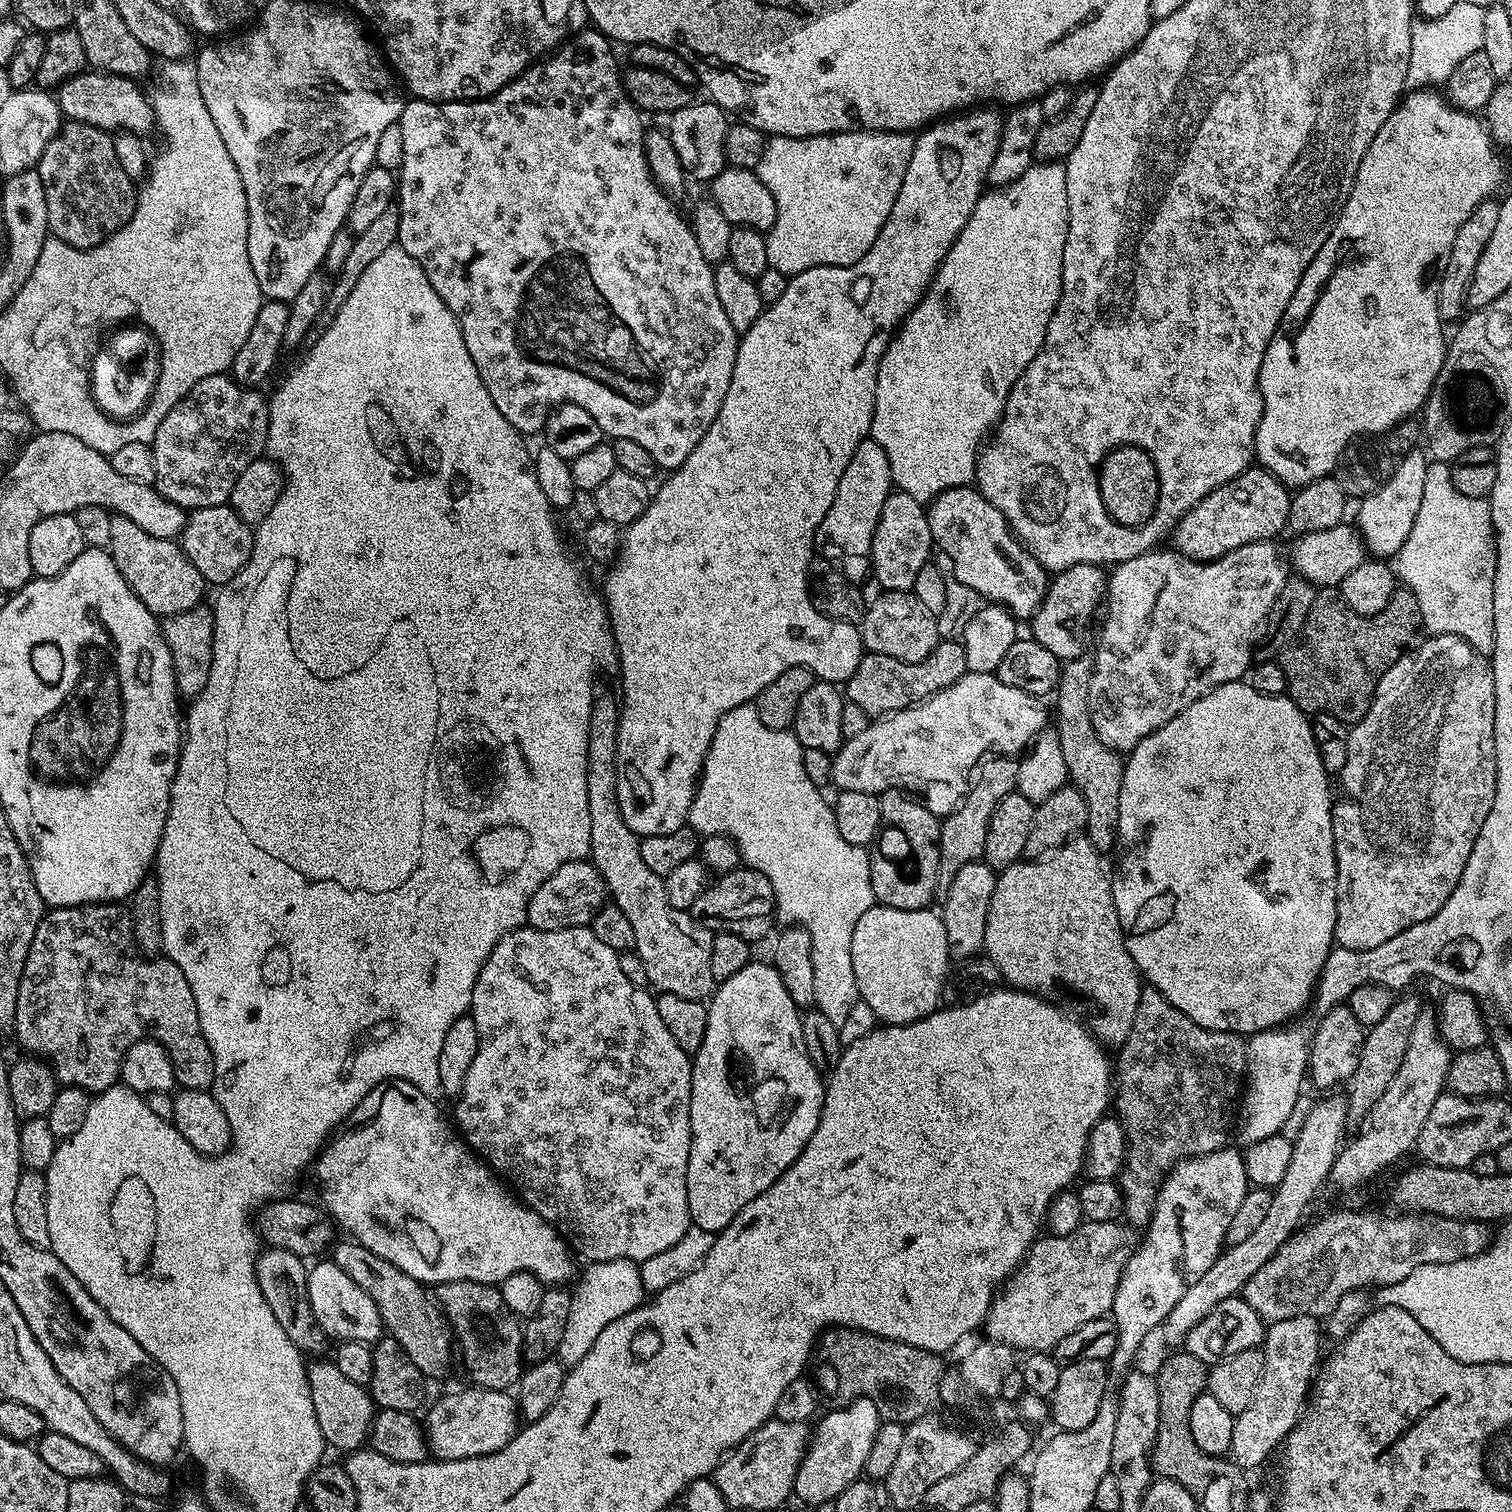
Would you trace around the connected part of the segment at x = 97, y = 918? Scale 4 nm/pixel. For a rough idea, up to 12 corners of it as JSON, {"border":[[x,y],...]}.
{"border":[[120,902],[45,911],[14,1040],[105,1092],[157,1040],[180,1088],[216,1077],[196,995]]}

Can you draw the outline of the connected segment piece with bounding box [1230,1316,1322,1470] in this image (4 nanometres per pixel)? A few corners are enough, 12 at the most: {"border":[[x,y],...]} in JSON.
{"border":[[1315,1316],[1271,1321],[1230,1459],[1256,1468],[1300,1420],[1321,1363]]}

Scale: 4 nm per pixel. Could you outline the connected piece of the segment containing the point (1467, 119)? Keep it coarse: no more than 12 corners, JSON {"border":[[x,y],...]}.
{"border":[[1412,90],[1374,134],[1260,371],[1295,490],[1415,417],[1440,276],[1504,180]]}

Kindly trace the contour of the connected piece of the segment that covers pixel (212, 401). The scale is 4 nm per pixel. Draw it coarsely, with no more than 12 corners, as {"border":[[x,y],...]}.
{"border":[[228,374],[162,418],[154,487],[185,510],[231,501],[268,446],[270,404]]}

